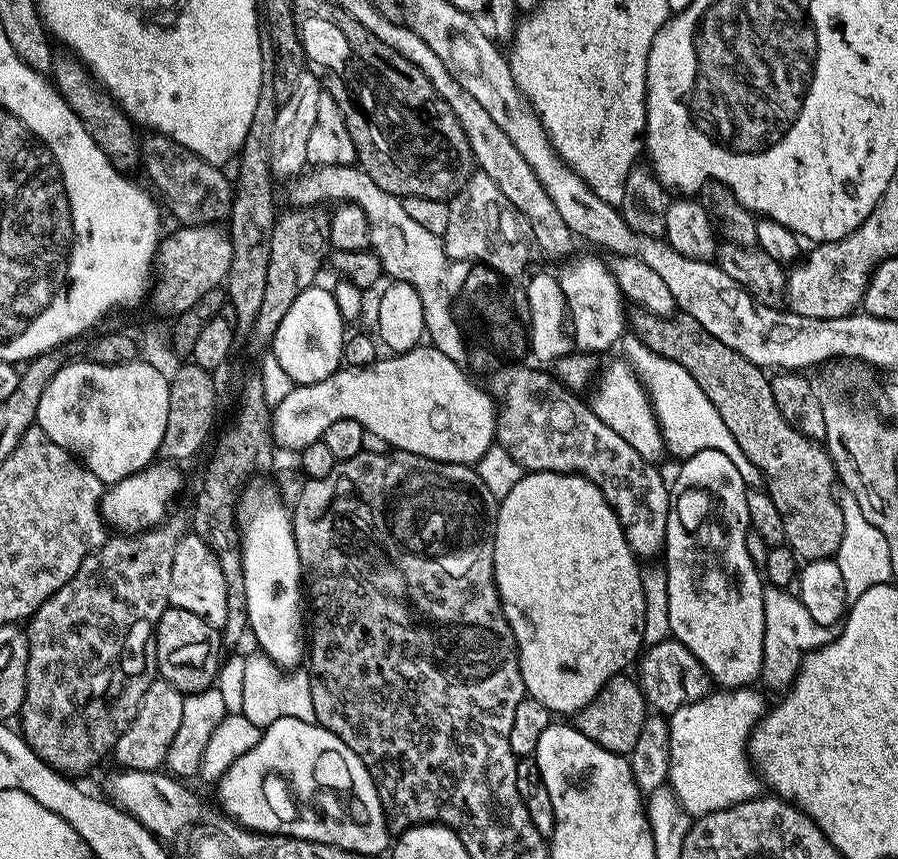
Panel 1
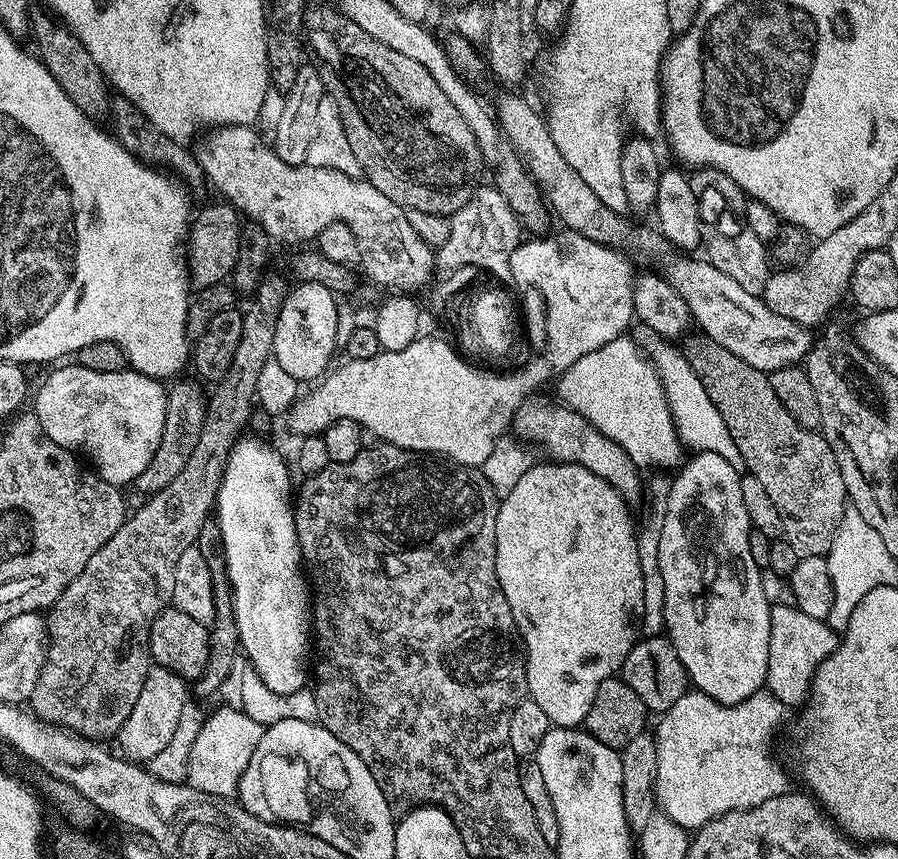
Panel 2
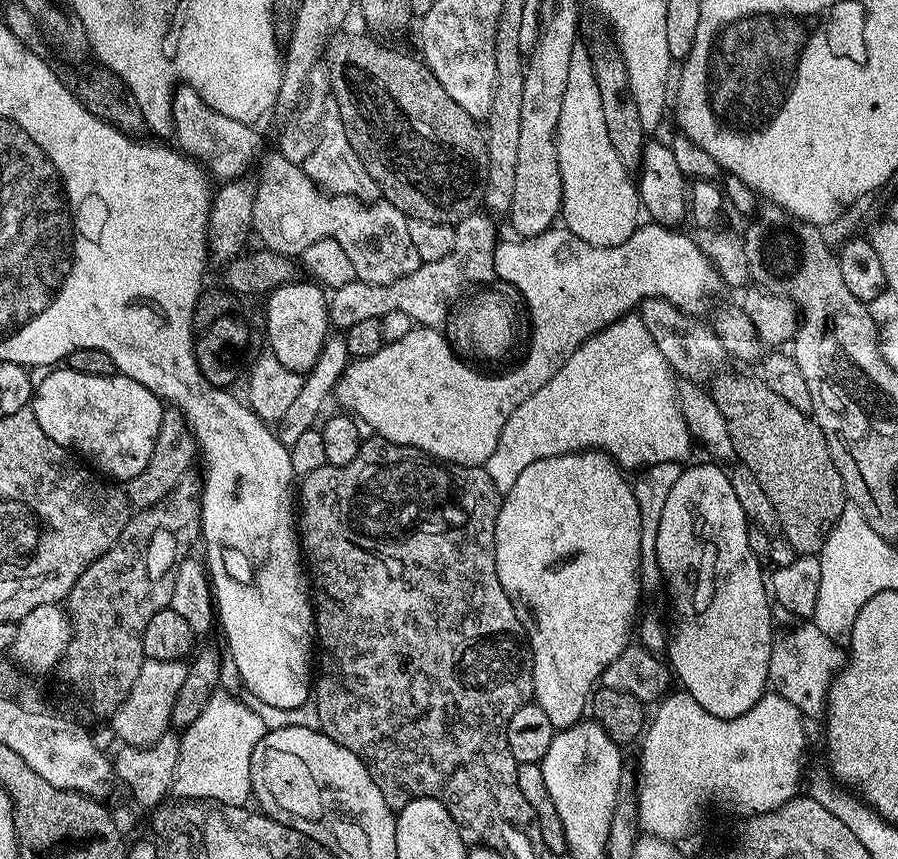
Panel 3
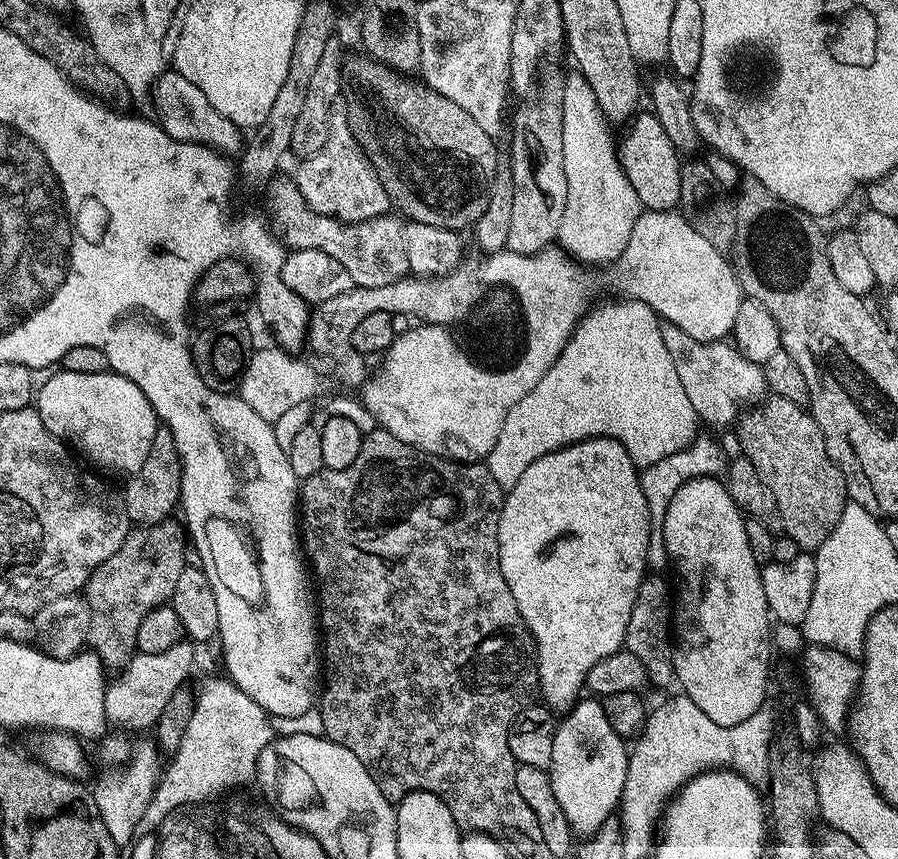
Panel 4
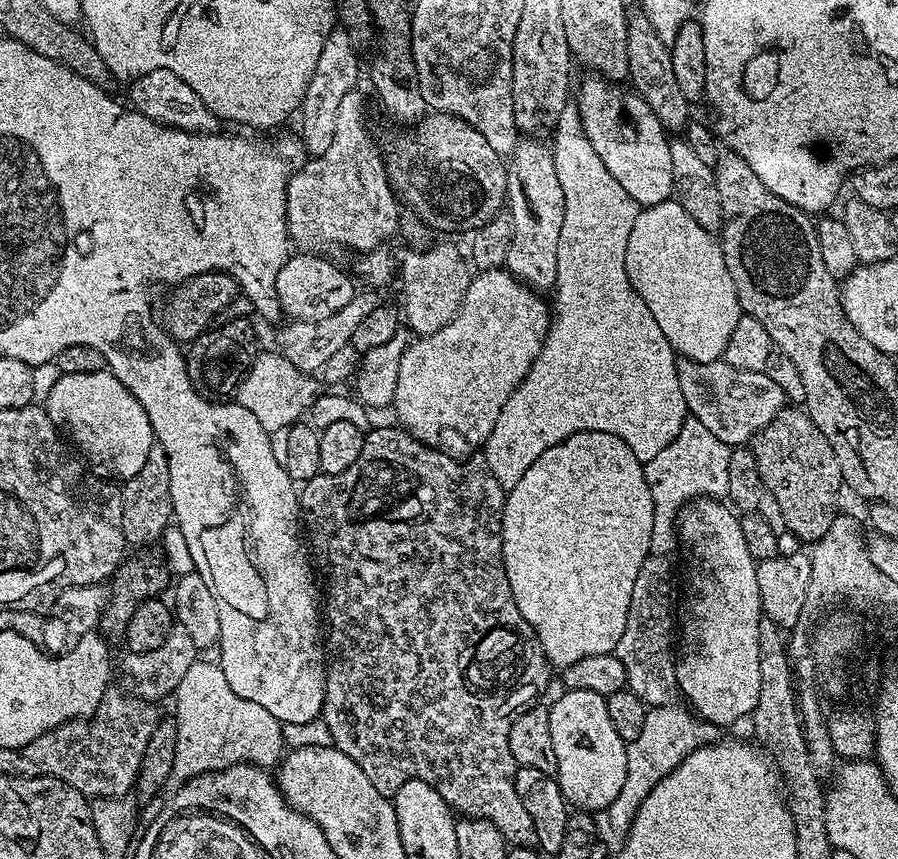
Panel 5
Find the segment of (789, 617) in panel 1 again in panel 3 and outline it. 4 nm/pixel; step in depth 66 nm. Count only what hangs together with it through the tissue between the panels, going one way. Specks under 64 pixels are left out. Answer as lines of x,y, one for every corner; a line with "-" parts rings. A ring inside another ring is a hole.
813,622
803,624
806,625
798,626
781,637
779,635
773,641
768,682
774,692
793,703
807,719
821,719
826,710
829,686
835,680
835,674
847,664
848,654

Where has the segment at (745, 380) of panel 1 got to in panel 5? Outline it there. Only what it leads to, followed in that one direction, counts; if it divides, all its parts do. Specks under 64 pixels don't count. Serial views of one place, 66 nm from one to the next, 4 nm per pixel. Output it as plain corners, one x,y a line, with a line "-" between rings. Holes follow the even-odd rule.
785,407
752,437
750,447
758,462
762,482
766,482
770,494
778,501
778,510
782,510
785,529
793,532
801,542
815,542
836,521
844,479
838,458
822,430
814,426
807,411
795,412
792,408
795,407

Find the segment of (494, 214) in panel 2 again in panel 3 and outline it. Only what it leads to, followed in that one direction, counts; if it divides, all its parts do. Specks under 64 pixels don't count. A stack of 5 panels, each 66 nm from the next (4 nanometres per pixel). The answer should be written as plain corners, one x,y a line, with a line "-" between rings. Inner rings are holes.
475,212
455,225
454,250
438,262
421,263
410,274
389,284
371,284
365,280
351,280
346,286
335,289
328,300
328,318
331,327
346,330
354,322
366,318
380,320
394,311
402,311
417,325
439,329
446,322
446,307
449,297
458,292
463,281
469,286
480,286
482,282
495,279
494,256
498,245
495,221
485,213
-
483,214
483,215
482,215

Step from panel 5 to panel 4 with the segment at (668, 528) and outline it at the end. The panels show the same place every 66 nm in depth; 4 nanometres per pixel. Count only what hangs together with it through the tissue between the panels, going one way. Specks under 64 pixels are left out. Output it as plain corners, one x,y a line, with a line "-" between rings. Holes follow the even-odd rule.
700,434
684,449
678,450
670,457
664,458
640,472
642,494
646,498
646,506
650,506
650,542
646,546
646,562
653,573
663,573
665,571
663,568
669,567
670,564
668,551
664,549
664,519
674,494
678,494
678,490
686,482
699,476
719,477
725,468
726,455
724,456
723,450
710,437

